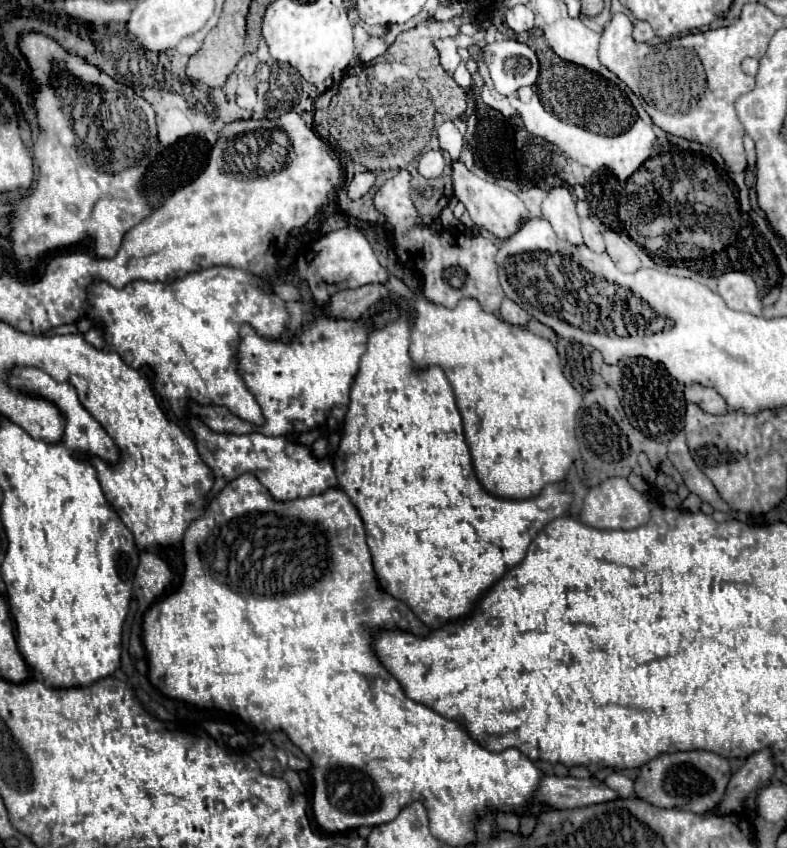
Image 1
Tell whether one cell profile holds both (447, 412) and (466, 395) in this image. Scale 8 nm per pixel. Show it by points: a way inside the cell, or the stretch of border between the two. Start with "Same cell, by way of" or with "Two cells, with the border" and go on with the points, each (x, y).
Two cells, with the border (419, 365), (422, 367), (426, 365), (440, 366), (447, 380), (451, 383), (456, 403), (463, 419), (465, 438), (469, 445), (472, 461)

